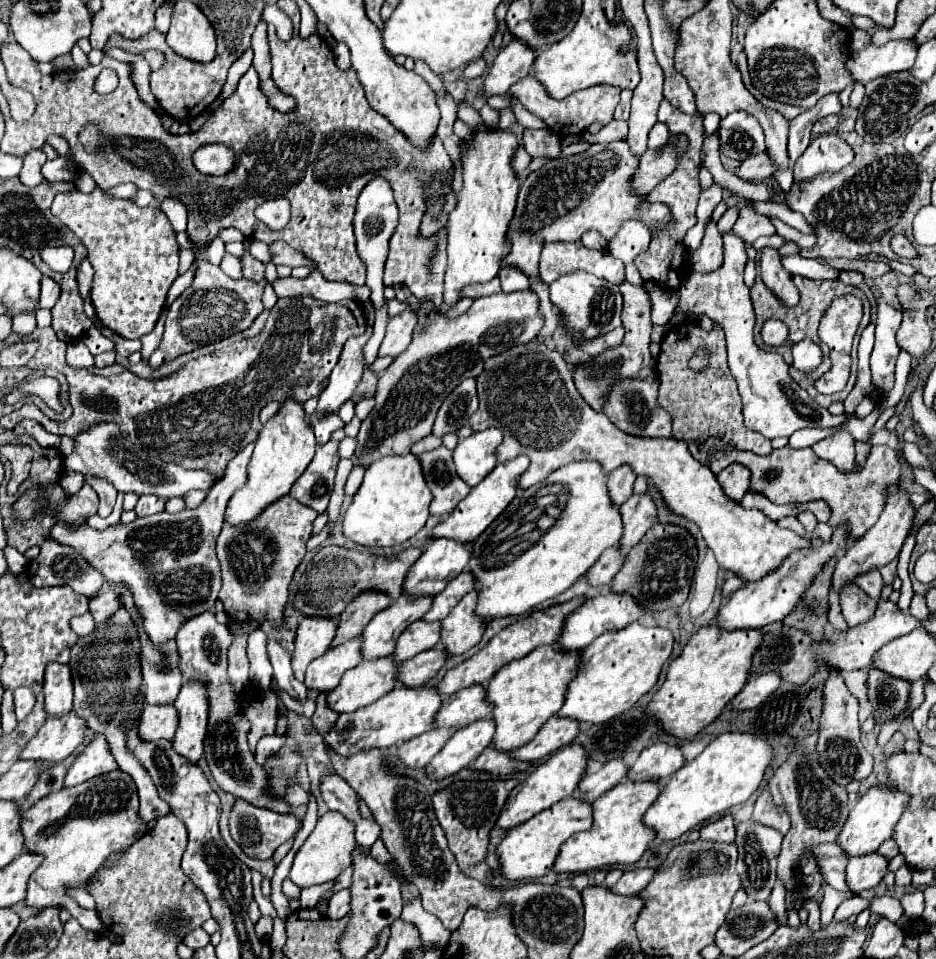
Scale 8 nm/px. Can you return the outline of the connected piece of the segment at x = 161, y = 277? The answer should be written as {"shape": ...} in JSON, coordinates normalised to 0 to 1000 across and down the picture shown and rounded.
{"shape":[[[106,195],[97,203],[87,199],[63,201],[54,214],[54,222],[63,226],[66,234],[74,237],[93,258],[93,270],[101,283],[97,295],[97,316],[106,335],[131,353],[151,353],[153,349],[161,347],[176,318],[178,303],[189,289],[191,255],[181,228],[168,216],[159,214],[151,218],[138,208],[112,205]]]}

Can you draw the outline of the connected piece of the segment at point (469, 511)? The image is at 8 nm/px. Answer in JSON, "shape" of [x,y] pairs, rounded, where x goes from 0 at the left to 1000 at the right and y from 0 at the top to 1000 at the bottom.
{"shape":[[[561,474],[531,485],[512,506],[507,506],[501,512],[501,516],[482,533],[482,537],[460,554],[458,560],[460,562],[475,560],[475,562],[486,562],[490,566],[507,564],[525,547],[525,543],[529,543],[540,533],[540,529],[548,522],[548,518],[552,514],[552,502],[554,502],[557,493],[561,493],[563,487],[565,487],[565,479]]]}

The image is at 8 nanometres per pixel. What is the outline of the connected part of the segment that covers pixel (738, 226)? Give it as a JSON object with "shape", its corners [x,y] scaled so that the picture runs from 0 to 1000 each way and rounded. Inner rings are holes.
{"shape":[[[800,210],[792,216],[790,228],[787,228],[782,241],[790,244],[799,255],[803,255],[813,246],[829,244],[829,239],[824,235],[824,230],[804,218],[804,210]]]}

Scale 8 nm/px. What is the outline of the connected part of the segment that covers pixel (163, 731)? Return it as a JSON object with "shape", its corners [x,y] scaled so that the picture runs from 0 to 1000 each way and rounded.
{"shape":[[[155,735],[146,766],[151,773],[170,773],[170,771],[185,771],[189,758],[189,741],[185,735]]]}

